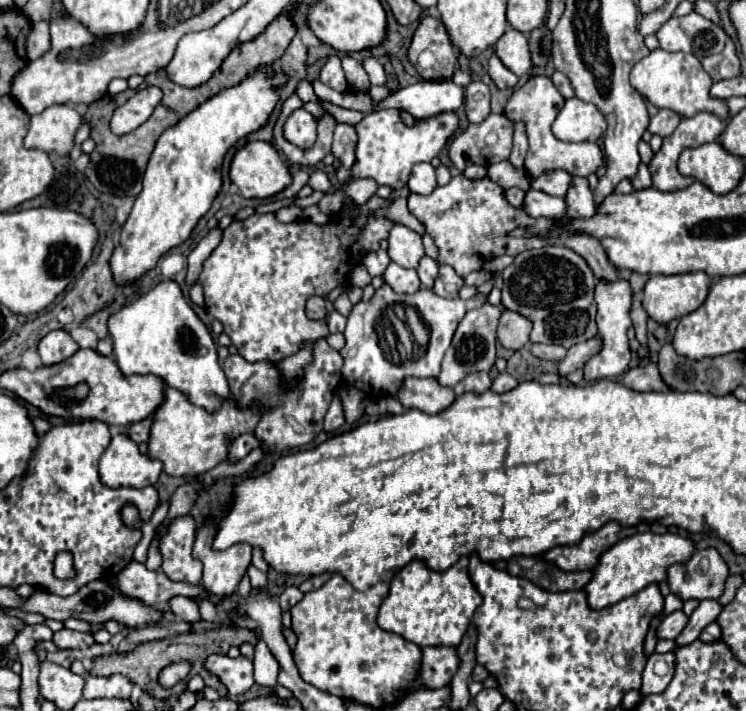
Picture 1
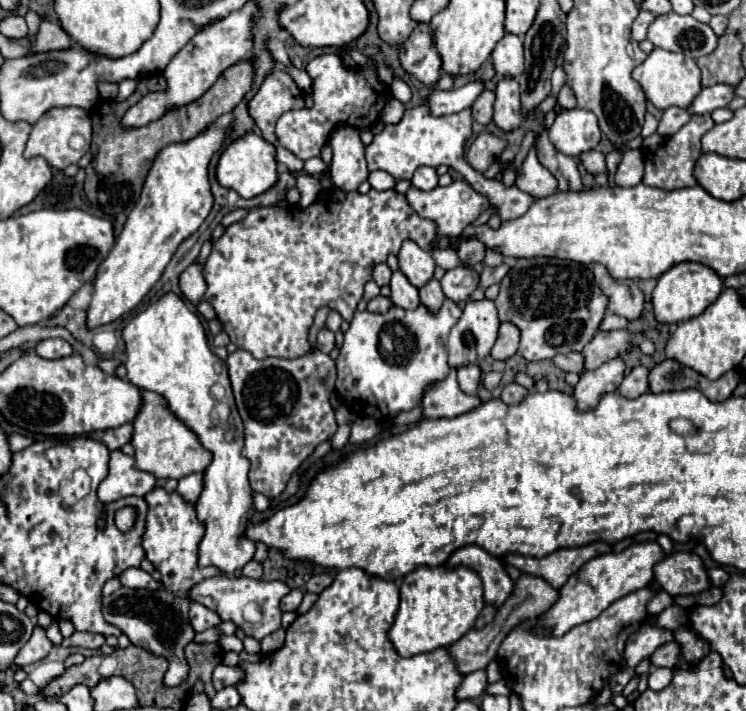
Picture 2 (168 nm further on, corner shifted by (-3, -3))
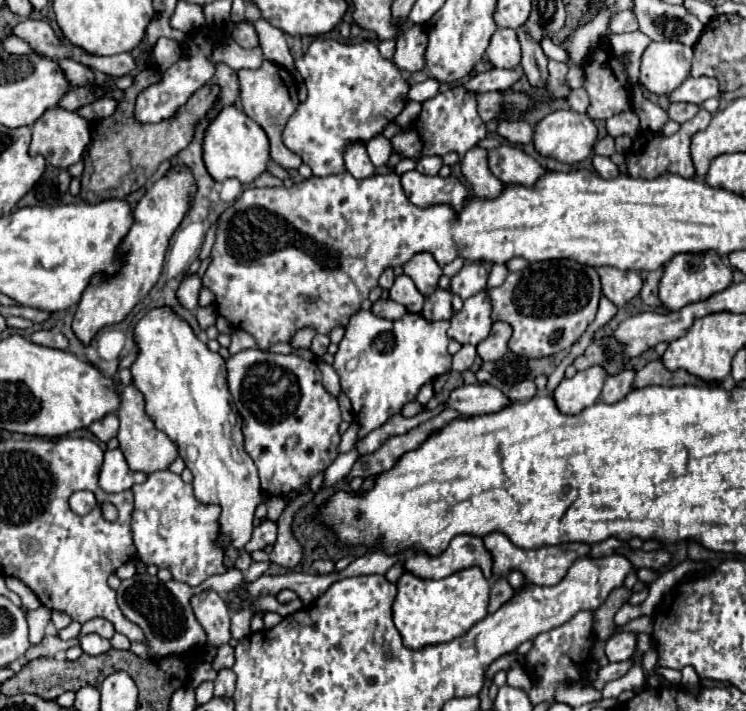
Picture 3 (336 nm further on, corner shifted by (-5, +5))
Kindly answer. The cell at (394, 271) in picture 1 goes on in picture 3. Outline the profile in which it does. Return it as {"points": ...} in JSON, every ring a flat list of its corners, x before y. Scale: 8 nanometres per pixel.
{"points":[[406,274,396,276,396,282,390,288,390,298,394,302,402,304,410,312,420,312,422,310,422,304,424,304,424,296,418,292,416,284]]}

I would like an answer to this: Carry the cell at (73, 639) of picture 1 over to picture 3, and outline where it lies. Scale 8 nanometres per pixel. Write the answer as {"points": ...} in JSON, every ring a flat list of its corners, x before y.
{"points":[[94,618,94,620,88,620,88,622,82,624,80,636,92,634,92,632,96,632,96,634,100,634,102,638,108,638,108,640,110,640,112,634,114,634,114,626,112,626,108,620,104,620,104,618]]}

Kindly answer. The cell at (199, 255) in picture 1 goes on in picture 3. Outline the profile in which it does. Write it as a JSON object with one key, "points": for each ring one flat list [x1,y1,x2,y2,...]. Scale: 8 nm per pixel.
{"points":[[188,274,180,288,178,288,178,300,188,308,188,310,196,310,198,308,198,296,202,290,202,278,198,274]]}

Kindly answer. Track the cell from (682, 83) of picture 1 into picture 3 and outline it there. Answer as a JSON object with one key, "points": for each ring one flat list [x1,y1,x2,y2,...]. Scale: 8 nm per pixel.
{"points":[[666,40,650,42,642,54,640,84,658,96,668,96,690,76,692,48]]}

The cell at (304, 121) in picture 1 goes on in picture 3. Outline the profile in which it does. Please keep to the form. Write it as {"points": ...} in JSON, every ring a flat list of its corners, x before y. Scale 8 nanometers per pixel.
{"points":[[316,38,310,44,308,52,296,60,296,70,304,78,304,84,308,88,308,100,302,102,288,118,284,126,284,144,288,150,298,154,304,164,312,168,314,176,330,176,344,172,344,146,348,146,350,142,368,142,370,138,380,134,384,126,400,114,408,100,408,82,404,80,402,72,394,66,392,60,384,60,378,48,368,40,358,44,340,44,336,40]]}

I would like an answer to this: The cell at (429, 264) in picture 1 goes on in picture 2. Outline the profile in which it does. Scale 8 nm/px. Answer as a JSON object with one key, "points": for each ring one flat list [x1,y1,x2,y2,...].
{"points":[[430,280,424,288,420,288,420,302,428,308,430,314,438,312,438,308,442,306,442,302,446,300,442,288,440,288,440,282,438,280]]}

